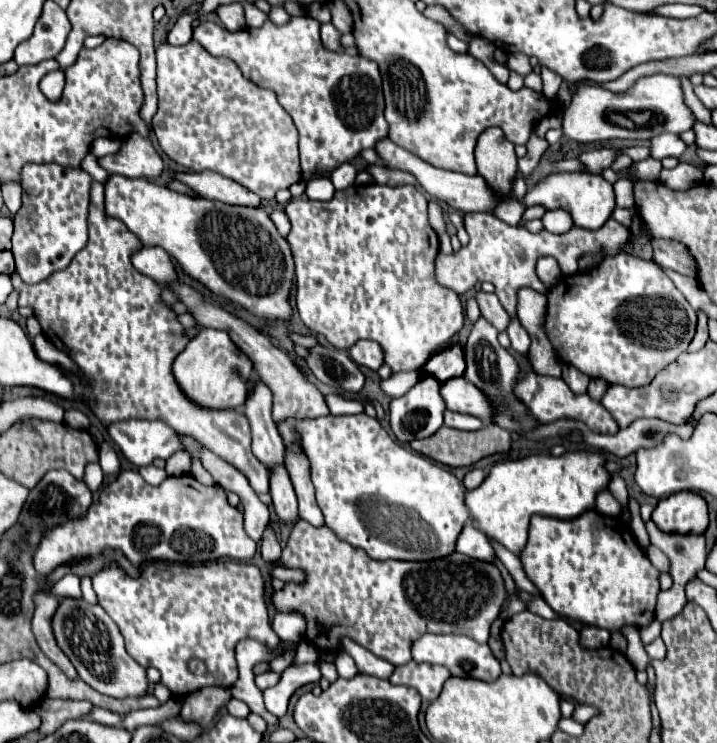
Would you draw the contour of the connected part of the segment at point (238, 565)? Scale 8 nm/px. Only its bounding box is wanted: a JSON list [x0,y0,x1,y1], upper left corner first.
[92,559,280,699]

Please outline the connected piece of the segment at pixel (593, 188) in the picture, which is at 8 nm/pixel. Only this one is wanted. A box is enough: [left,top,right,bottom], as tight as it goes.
[518,173,616,231]

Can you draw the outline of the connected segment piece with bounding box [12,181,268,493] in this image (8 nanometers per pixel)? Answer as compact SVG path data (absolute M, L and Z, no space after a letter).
M92 181L92 185L90 185L90 205L88 205L88 245L72 259L70 267L66 267L66 269L62 269L62 271L54 271L54 275L50 275L46 281L36 283L36 285L28 285L28 283L24 283L16 273L12 273L12 285L14 285L14 289L18 291L18 307L32 307L32 309L34 309L34 317L40 321L44 335L46 335L58 349L66 351L68 357L76 363L80 375L70 373L70 371L66 371L66 369L62 369L62 373L68 375L70 381L74 383L74 393L76 393L78 399L82 399L82 395L86 395L86 393L92 397L90 409L92 409L92 413L102 421L102 425L110 425L110 423L124 421L124 419L166 419L166 423L170 423L176 431L182 431L184 435L190 435L190 437L198 439L198 441L200 441L202 445L206 445L212 453L216 453L218 457L222 457L224 461L228 461L230 465L234 465L236 469L240 469L240 471L248 477L248 481L250 481L250 485L252 485L252 489L254 489L256 493L268 493L268 469L254 457L254 453L252 453L252 449L250 449L250 427L248 427L248 423L246 423L246 415L242 415L240 411L234 411L234 409L220 409L220 411L216 409L216 411L214 411L214 409L200 407L200 405L196 405L194 401L190 401L190 399L184 395L184 391L178 387L178 383L176 383L176 379L174 379L174 375L172 375L172 363L174 363L176 355L186 347L186 343L188 343L190 337L186 337L186 329L180 325L178 315L172 311L172 307L162 301L160 293L162 293L164 285L156 283L156 281L150 279L150 277L140 275L140 273L132 267L130 257L134 255L134 251L142 249L140 239L134 237L134 235L126 229L126 225L124 225L122 221L106 217L104 211L102 211L102 201L104 201L104 185L98 183L98 181Z

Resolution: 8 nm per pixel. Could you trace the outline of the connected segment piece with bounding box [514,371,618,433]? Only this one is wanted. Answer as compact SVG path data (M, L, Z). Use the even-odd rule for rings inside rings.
M530 371L524 379L518 379L514 385L514 397L526 405L528 413L538 419L538 423L552 423L556 419L578 419L586 423L596 433L614 433L618 431L618 425L614 419L610 419L610 413L602 407L602 403L590 399L588 395L576 395L570 391L570 387L564 383L564 379L556 377L544 377L534 371Z

